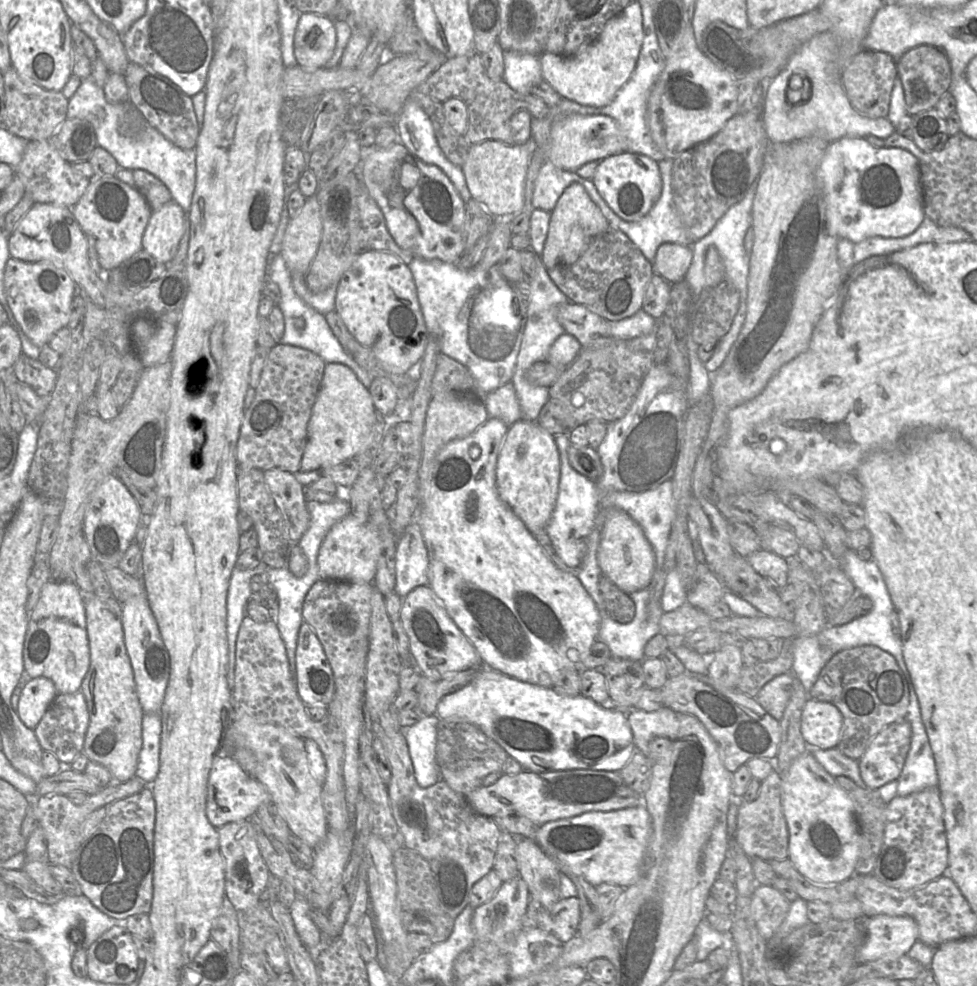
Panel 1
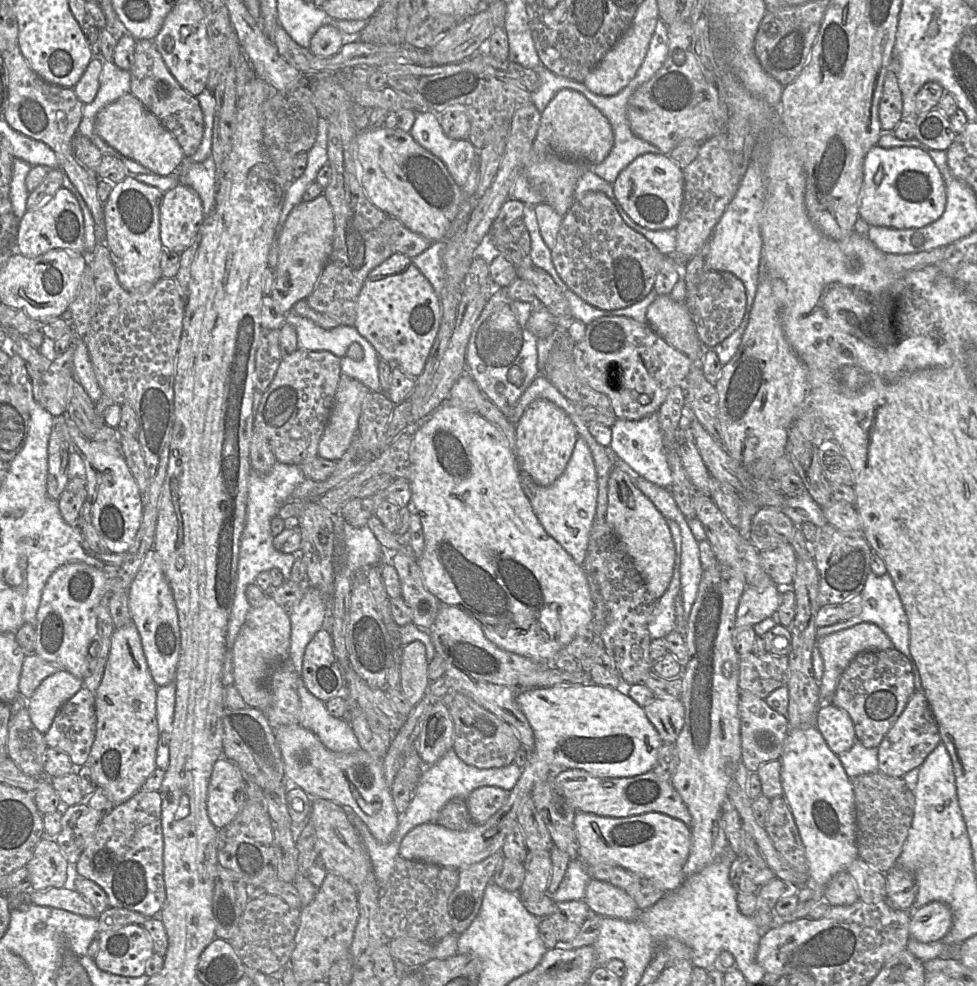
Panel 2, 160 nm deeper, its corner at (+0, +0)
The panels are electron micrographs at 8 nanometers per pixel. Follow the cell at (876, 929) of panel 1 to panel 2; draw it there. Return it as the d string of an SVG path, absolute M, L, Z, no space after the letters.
M932 901L911 912L910 937L922 943L941 941L953 923L951 909L944 903Z

